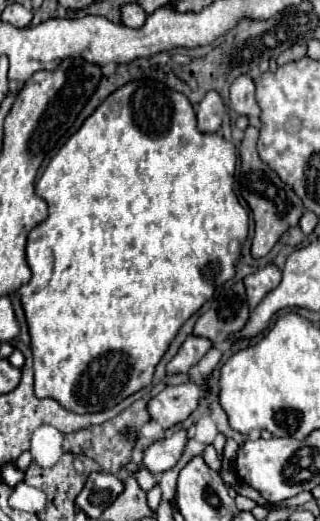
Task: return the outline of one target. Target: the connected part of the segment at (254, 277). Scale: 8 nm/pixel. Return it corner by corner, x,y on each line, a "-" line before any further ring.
266,265
264,269
258,269
256,273
244,277
244,285
246,285
246,297
248,297
248,305
250,309
254,309
264,297
266,293
270,293
282,279
282,273
276,265

